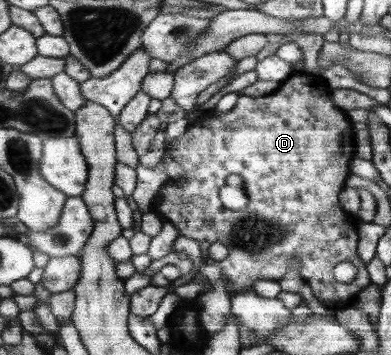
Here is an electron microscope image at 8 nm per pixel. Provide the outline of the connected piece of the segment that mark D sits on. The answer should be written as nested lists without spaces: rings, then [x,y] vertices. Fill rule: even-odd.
[[[295,75],[289,77],[280,84],[280,87],[274,92],[269,94],[264,94],[262,97],[241,95],[237,99],[235,106],[226,113],[214,114],[209,112],[200,116],[197,121],[195,120],[192,124],[188,125],[184,135],[182,137],[173,141],[170,147],[170,155],[183,167],[185,171],[185,181],[183,183],[177,183],[177,181],[171,181],[171,179],[164,182],[164,185],[159,188],[157,193],[156,202],[154,203],[153,210],[162,218],[162,220],[168,220],[170,223],[174,224],[174,227],[179,231],[180,235],[189,238],[194,238],[198,241],[201,247],[201,254],[203,255],[203,260],[207,264],[218,263],[222,268],[222,272],[226,275],[227,283],[225,285],[226,291],[230,296],[240,289],[252,288],[255,283],[258,283],[260,279],[264,281],[279,281],[286,275],[286,272],[291,268],[289,266],[289,261],[291,257],[297,257],[302,263],[302,271],[300,275],[302,279],[310,285],[310,289],[314,294],[314,297],[320,301],[321,304],[328,308],[333,308],[336,310],[343,310],[348,307],[344,299],[352,297],[354,293],[358,293],[370,285],[370,274],[366,273],[366,263],[364,263],[359,257],[356,257],[356,243],[358,241],[358,233],[356,233],[356,225],[350,223],[352,217],[348,217],[348,213],[342,209],[341,201],[338,201],[338,195],[341,195],[343,191],[344,183],[347,183],[347,179],[350,179],[350,171],[348,171],[348,163],[354,155],[354,139],[355,134],[352,129],[350,129],[350,121],[346,119],[346,115],[334,107],[334,103],[330,101],[330,89],[322,85],[322,79],[320,75]],[[236,173],[244,179],[243,186],[246,195],[248,195],[248,201],[246,207],[239,210],[231,210],[223,207],[223,203],[219,201],[218,190],[226,185],[226,177]],[[212,243],[222,243],[226,245],[229,254],[222,261],[213,261],[208,258],[207,252],[208,247]],[[343,261],[349,261],[352,265],[357,267],[357,274],[354,277],[354,281],[348,285],[340,284],[335,281],[333,269],[338,263]]]

